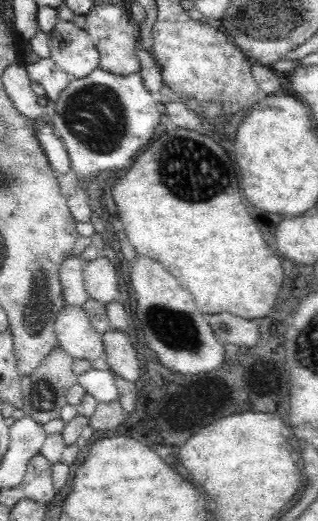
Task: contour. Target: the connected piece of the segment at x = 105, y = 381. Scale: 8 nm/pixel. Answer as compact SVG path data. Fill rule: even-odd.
M88 369L86 373L78 376L78 383L96 399L98 403L112 403L119 399L117 385L115 384L114 374L110 369Z

